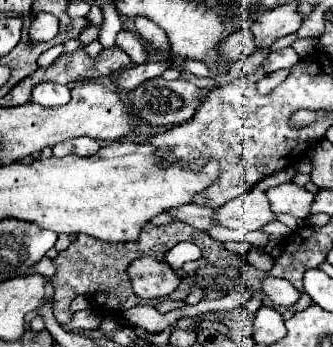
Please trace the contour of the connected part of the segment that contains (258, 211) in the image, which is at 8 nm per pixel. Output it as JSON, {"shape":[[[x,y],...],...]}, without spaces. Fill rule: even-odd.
{"shape":[[[287,168],[264,178],[248,194],[244,194],[240,198],[224,204],[222,208],[218,208],[214,212],[216,224],[232,228],[232,230],[242,230],[242,232],[250,232],[250,230],[262,228],[274,216],[272,210],[270,210],[270,204],[268,204],[265,191],[292,181],[295,174],[296,170],[294,168]]]}

